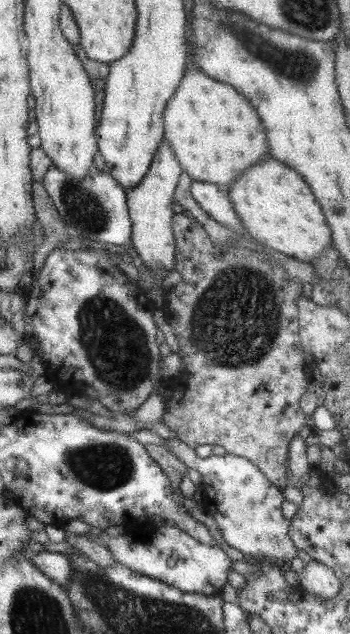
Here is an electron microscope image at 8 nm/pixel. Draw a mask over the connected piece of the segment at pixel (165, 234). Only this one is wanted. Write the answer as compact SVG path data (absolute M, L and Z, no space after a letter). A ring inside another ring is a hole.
M162 140L156 147L144 176L125 193L131 222L130 244L155 277L162 278L174 264L174 236L171 228L173 192L182 173L170 147Z

